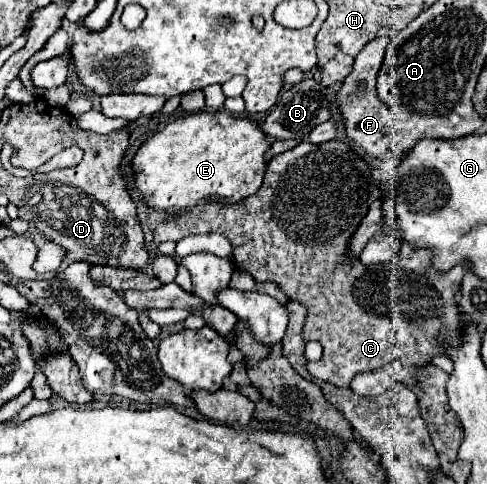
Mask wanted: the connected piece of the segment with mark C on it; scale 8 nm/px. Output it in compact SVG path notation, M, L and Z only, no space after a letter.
M302 141L300 145L296 145L294 149L290 149L290 151L286 151L286 153L280 153L280 155L276 155L276 157L272 157L270 159L270 163L266 165L266 173L264 173L264 183L262 183L262 187L254 193L254 195L250 195L250 197L246 197L246 199L242 199L242 201L238 201L238 203L234 203L234 205L224 205L224 203L216 203L216 201L208 201L208 203L202 203L202 205L196 205L196 209L184 209L184 211L178 211L178 219L176 219L176 223L160 223L158 227L156 227L156 231L154 231L154 239L156 239L156 243L162 243L162 241L174 241L174 243L178 243L180 239L184 239L184 237L188 237L188 235L198 235L198 233L220 233L220 235L224 235L230 243L232 243L232 257L234 257L234 267L238 269L238 271L246 271L246 273L250 273L256 281L260 281L260 283L264 283L264 281L272 281L272 283L278 283L278 287L286 293L286 297L288 299L292 299L292 301L298 301L300 305L304 305L306 307L306 311L308 311L308 315L306 315L306 323L304 323L304 329L302 329L302 337L304 337L304 341L306 343L310 343L310 341L318 341L318 343L322 343L322 347L324 347L324 355L322 355L322 359L320 361L308 361L308 365L306 365L306 369L314 375L314 377L318 377L318 379L322 379L322 381L328 381L328 383L332 383L332 385L336 385L336 387L350 387L350 381L354 379L354 375L358 375L358 373L366 373L366 371L376 371L376 369L382 369L384 365L388 365L390 361L400 361L402 365L410 365L410 367L424 367L424 365L430 365L432 363L432 357L436 357L436 355L444 355L446 351L450 351L450 349L460 349L460 345L464 343L464 325L462 325L462 321L460 321L460 313L458 313L458 307L456 307L456 293L458 293L458 289L460 289L460 281L462 281L462 277L464 277L464 265L458 265L458 267L454 267L454 269L450 269L450 273L436 273L436 271L432 271L428 265L430 265L430 257L428 257L428 253L426 251L416 251L416 253L396 253L394 255L394 259L390 261L390 263L384 263L384 265L370 265L370 267L364 267L360 261L352 261L352 263L342 263L344 261L344 255L346 255L346 249L348 249L348 239L350 239L350 235L354 233L354 229L358 227L358 223L362 221L362 217L366 215L366 211L370 209L370 205L372 205L372 201L376 201L380 197L380 191L378 191L378 187L376 187L376 181L374 181L374 177L372 177L372 173L370 173L370 167L368 167L368 163L364 161L364 159L360 159L346 143L342 143L342 141L326 141L326 143L320 143L320 145L312 145L312 143L308 143L308 141Z

